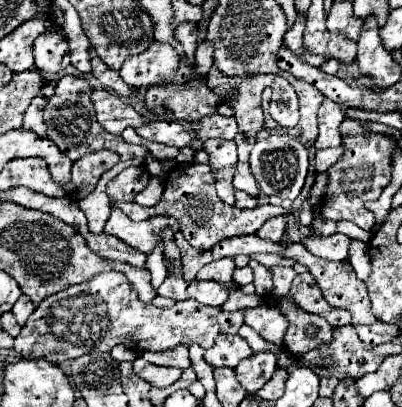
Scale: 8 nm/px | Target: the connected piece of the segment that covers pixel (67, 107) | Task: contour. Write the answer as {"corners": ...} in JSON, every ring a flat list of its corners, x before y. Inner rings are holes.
{"corners":[[75,75,61,77,57,87,55,87,55,95,51,97,51,101,45,107,43,119,45,119,45,125,47,125,47,137,51,141,55,141,55,145,59,145,59,149,69,159,79,159,81,155,91,153,91,151,99,151,99,149,111,149,111,151,121,153,121,159,125,162,120,161,113,168,106,171,97,184,98,188,105,189,109,181,126,168,126,163,131,165,131,167,141,167,145,163,145,157,147,157,149,151,147,151,145,145,131,145,121,135,107,133,97,123,95,107,93,107,93,101,91,101,91,93,93,93,93,87,87,83,87,79,75,77],[89,123,95,123,95,127,89,125]]}

